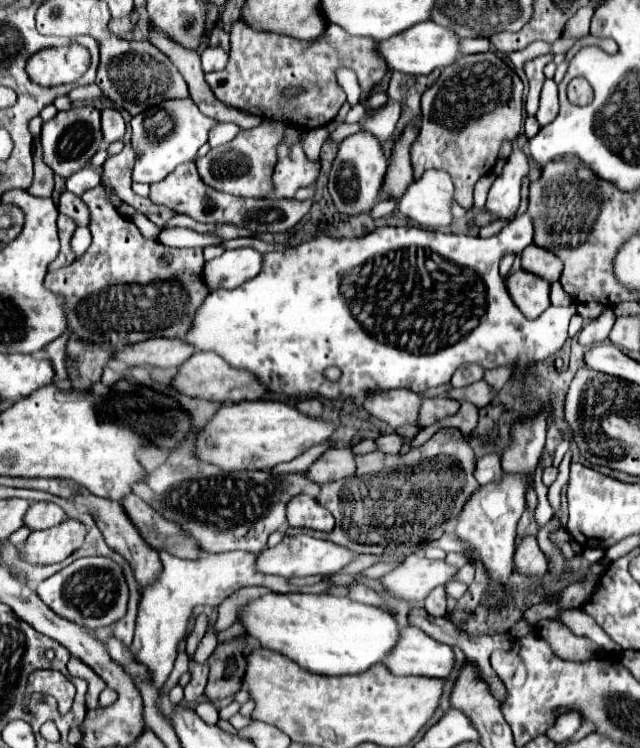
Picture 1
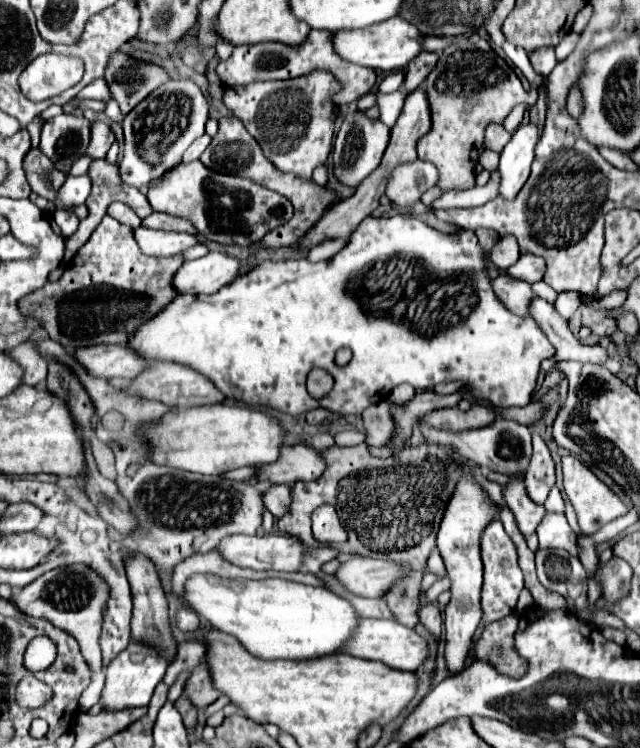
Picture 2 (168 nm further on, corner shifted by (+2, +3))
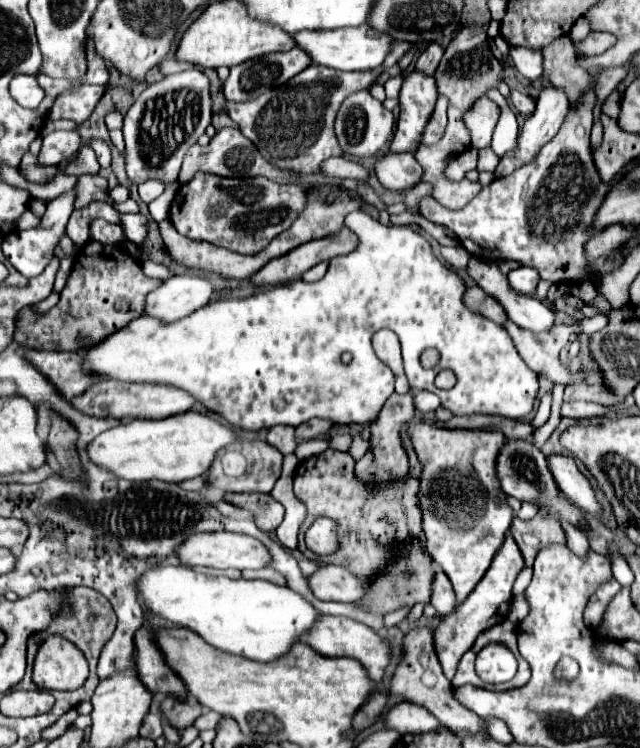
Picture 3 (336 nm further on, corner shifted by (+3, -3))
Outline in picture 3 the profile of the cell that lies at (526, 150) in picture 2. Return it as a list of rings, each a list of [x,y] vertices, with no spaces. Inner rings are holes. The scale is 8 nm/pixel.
[[[547,86],[537,98],[537,110],[523,124],[517,138],[517,164],[529,164],[561,128],[565,114],[569,112],[569,98],[565,90]]]

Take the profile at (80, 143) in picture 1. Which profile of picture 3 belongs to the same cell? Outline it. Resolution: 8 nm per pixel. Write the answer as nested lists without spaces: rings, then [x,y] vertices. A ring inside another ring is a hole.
[[[51,132],[43,138],[37,162],[41,162],[41,166],[57,166],[61,162],[67,162],[79,150],[79,146],[81,138],[77,132]]]

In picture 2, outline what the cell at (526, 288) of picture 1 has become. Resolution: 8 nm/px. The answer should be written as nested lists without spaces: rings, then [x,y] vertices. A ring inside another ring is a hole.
[[[500,274],[492,280],[492,288],[512,314],[518,314],[522,318],[530,316],[530,300],[534,300],[536,296],[528,282],[516,280],[508,274]]]

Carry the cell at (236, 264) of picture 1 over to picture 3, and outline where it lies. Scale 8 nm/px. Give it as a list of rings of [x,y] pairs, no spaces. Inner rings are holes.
[[[173,276],[145,298],[145,314],[161,322],[175,322],[205,306],[213,286],[205,276]]]

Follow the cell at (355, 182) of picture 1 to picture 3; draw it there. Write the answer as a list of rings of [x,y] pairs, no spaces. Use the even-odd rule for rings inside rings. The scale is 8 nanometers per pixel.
[[[357,90],[353,94],[349,94],[349,98],[345,98],[345,102],[341,104],[337,118],[335,118],[335,136],[339,146],[343,148],[347,158],[369,158],[369,156],[377,156],[385,150],[387,140],[393,134],[393,114],[383,106],[383,102],[375,100],[369,90]]]

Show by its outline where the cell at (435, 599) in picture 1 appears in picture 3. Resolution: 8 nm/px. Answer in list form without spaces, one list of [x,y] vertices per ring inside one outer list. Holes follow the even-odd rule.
[[[415,628],[415,630],[405,634],[405,638],[403,638],[403,656],[401,656],[401,660],[399,660],[399,664],[393,672],[389,692],[397,694],[397,696],[403,696],[409,702],[425,706],[445,726],[449,726],[453,730],[471,730],[471,732],[483,732],[485,730],[483,720],[477,714],[473,714],[471,710],[467,710],[465,706],[461,706],[453,698],[453,686],[445,678],[445,674],[441,670],[441,664],[435,656],[431,628]]]

